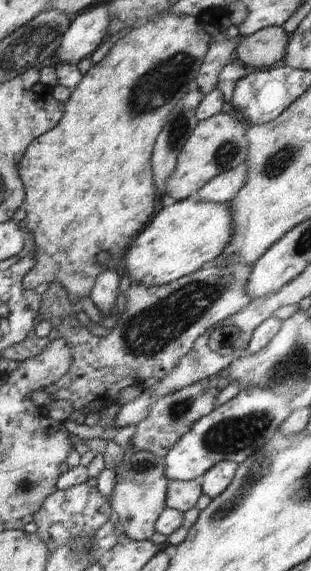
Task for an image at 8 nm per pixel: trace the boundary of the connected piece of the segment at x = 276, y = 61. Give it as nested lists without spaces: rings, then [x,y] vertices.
[[[273,26],[262,29],[252,36],[244,36],[236,49],[236,59],[250,69],[272,68],[275,65],[284,64],[286,49],[291,36],[283,27]]]

